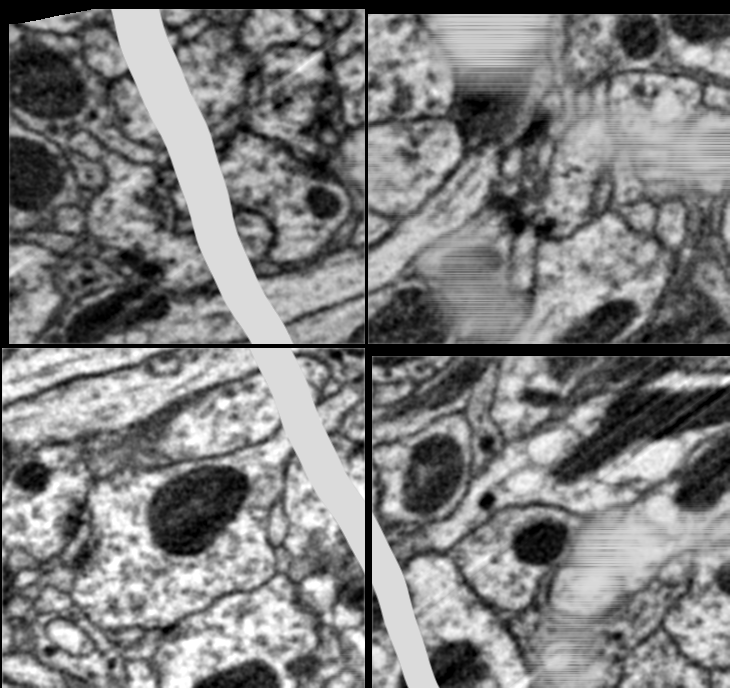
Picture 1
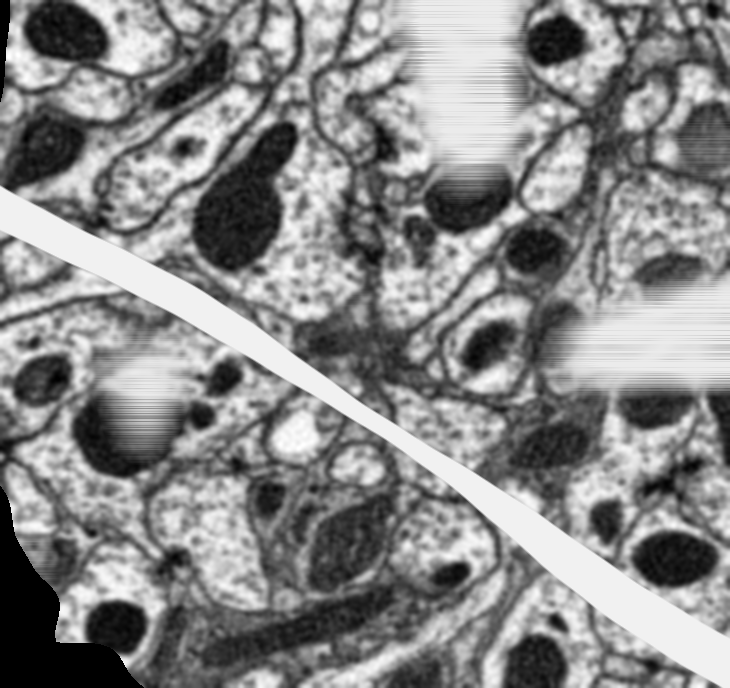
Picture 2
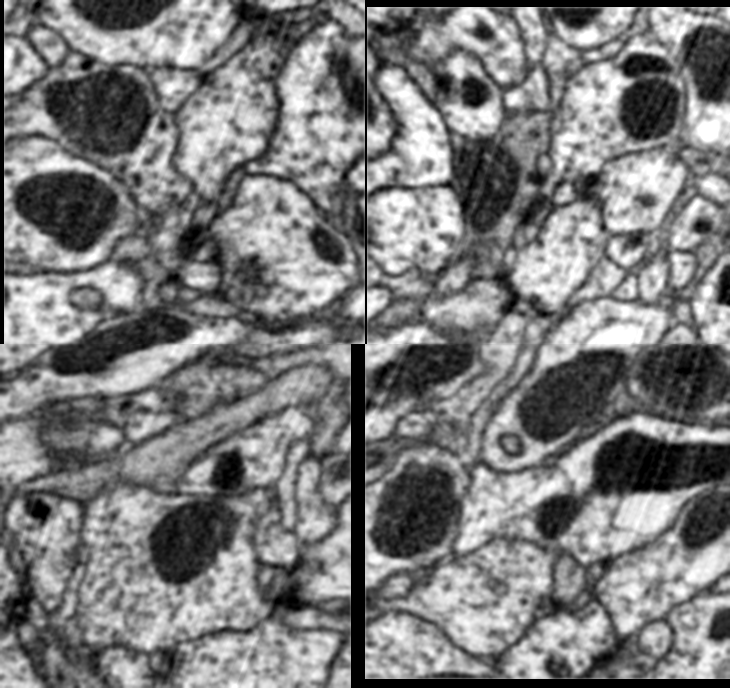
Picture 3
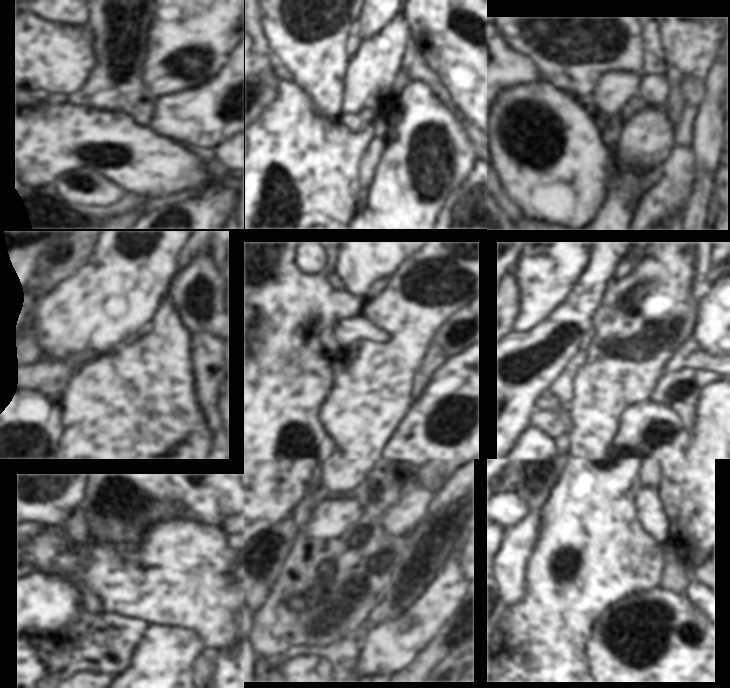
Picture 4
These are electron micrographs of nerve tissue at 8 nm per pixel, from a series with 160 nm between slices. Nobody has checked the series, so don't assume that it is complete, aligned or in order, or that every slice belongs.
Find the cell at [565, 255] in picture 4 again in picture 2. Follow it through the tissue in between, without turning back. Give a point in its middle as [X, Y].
[559, 177]

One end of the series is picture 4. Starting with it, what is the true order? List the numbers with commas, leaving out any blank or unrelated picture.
4, 2, 1, 3

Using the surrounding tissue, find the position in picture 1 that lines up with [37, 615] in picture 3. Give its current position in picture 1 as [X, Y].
[32, 582]

